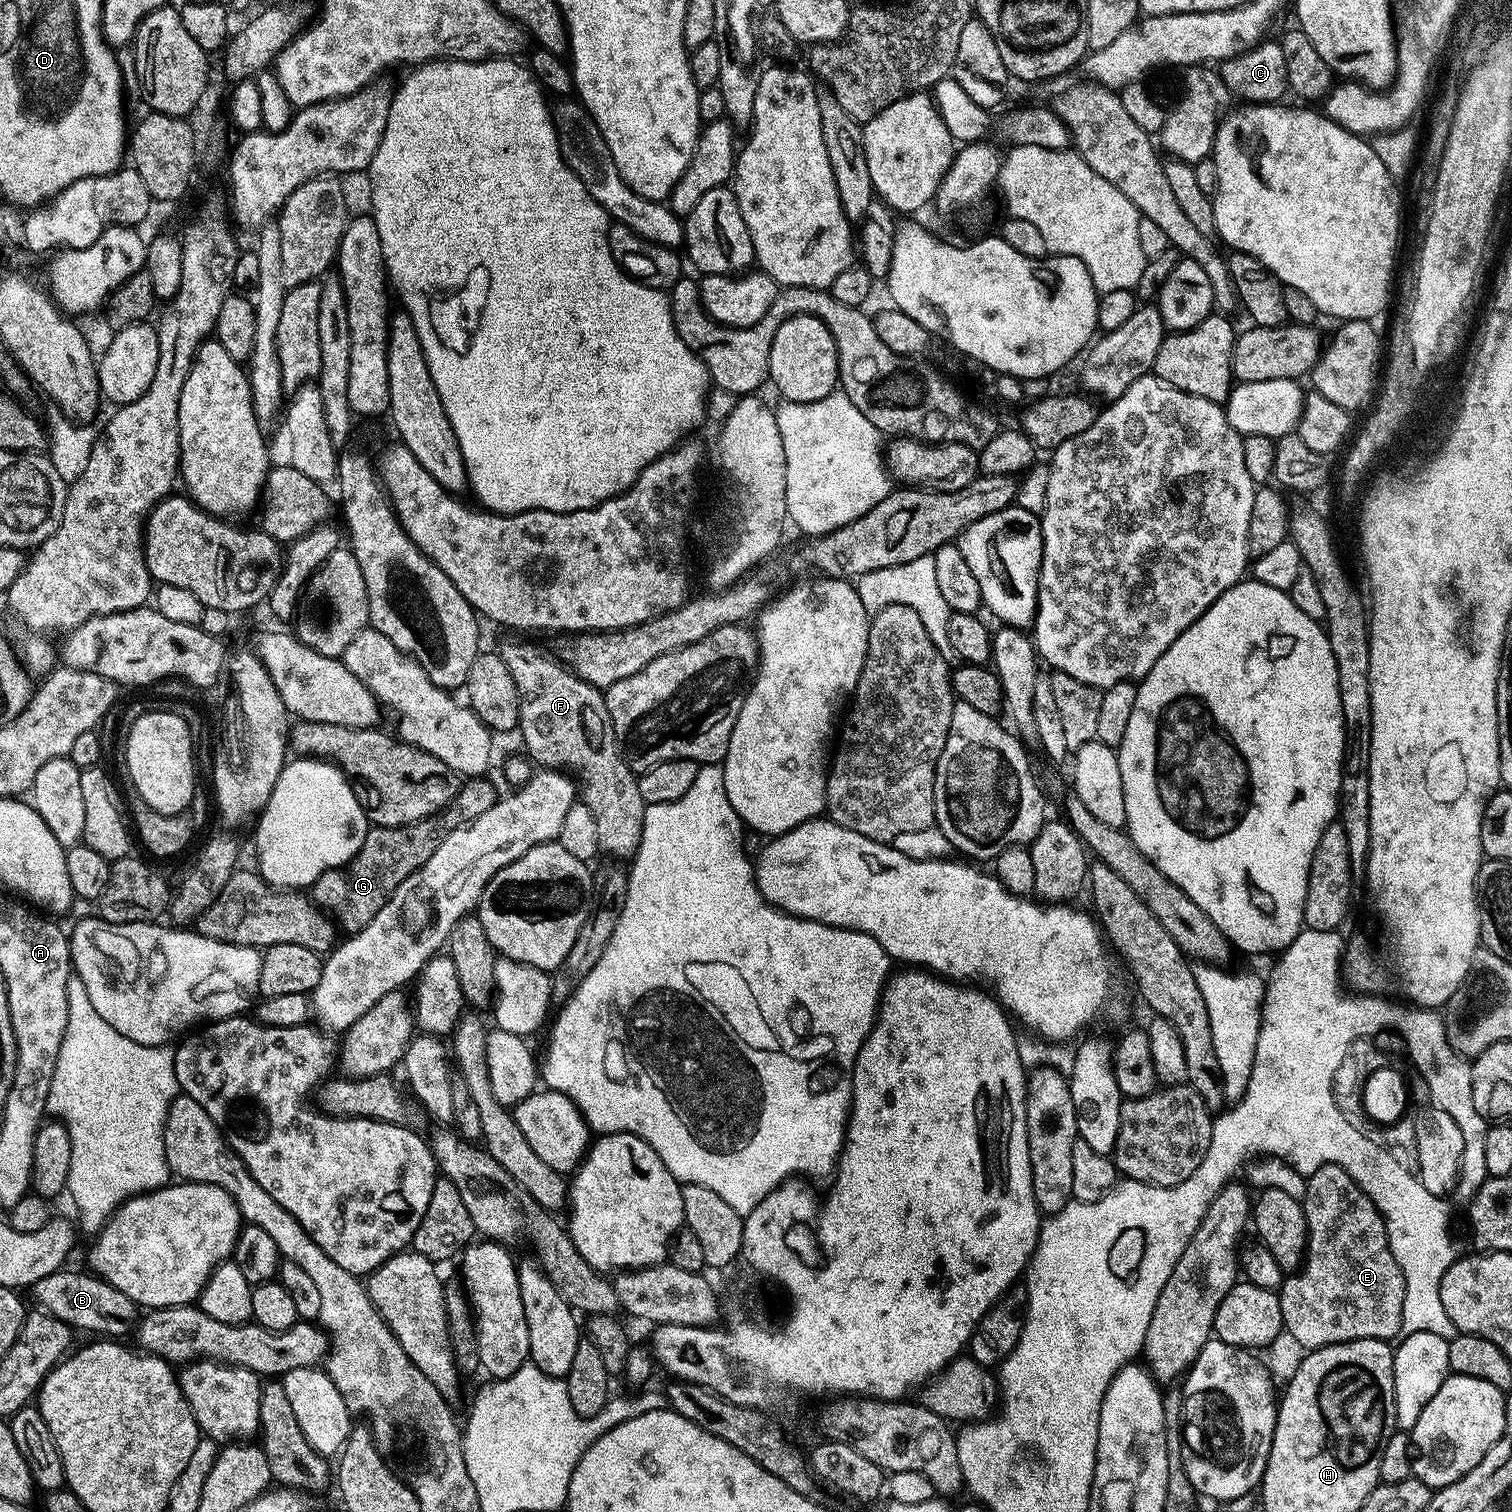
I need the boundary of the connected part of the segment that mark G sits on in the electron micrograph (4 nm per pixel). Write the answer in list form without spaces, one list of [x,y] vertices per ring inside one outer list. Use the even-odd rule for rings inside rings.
[[[468,778],[460,785],[460,792],[444,808],[413,824],[393,828],[369,827],[366,838],[356,857],[341,868],[327,868],[312,883],[310,895],[318,908],[323,908],[344,934],[360,932],[386,906],[386,902],[398,890],[400,883],[414,870],[418,870],[434,854],[436,845],[478,814],[486,814],[498,799],[498,791],[488,778]]]

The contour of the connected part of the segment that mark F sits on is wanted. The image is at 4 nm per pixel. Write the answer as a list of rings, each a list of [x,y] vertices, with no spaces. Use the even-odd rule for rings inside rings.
[[[504,640],[498,647],[498,654],[502,658],[502,662],[506,662],[506,670],[510,670],[510,678],[514,678],[514,686],[518,686],[518,698],[520,699],[520,726],[518,735],[524,739],[523,751],[537,765],[546,768],[555,768],[557,770],[567,770],[574,774],[578,781],[579,787],[582,789],[582,803],[587,806],[594,818],[598,822],[598,838],[596,841],[600,843],[600,852],[606,854],[609,852],[609,857],[612,858],[631,858],[636,855],[636,848],[640,845],[642,838],[642,826],[644,825],[644,810],[645,802],[642,798],[642,790],[638,790],[638,776],[634,769],[624,760],[624,753],[620,751],[620,745],[616,743],[616,735],[614,734],[614,726],[610,722],[610,710],[604,701],[604,692],[596,688],[592,684],[587,684],[581,676],[577,676],[567,664],[561,662],[555,655],[547,656],[542,649],[536,644],[523,644],[520,640]]]

